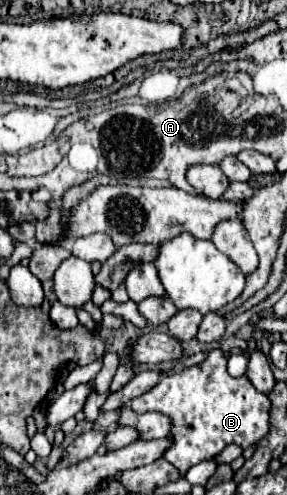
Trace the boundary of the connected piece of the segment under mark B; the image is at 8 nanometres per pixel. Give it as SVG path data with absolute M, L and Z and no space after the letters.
M218 348L210 350L202 364L176 370L170 376L160 378L154 388L134 398L130 408L134 412L156 410L172 418L174 446L164 454L164 458L180 472L182 478L194 464L216 458L228 444L248 448L268 434L268 396L258 392L248 378L232 378L226 372L226 356Z

